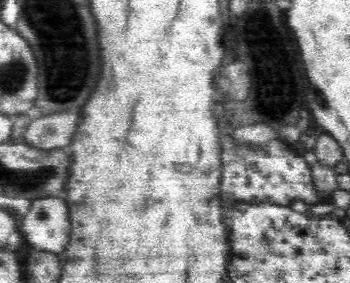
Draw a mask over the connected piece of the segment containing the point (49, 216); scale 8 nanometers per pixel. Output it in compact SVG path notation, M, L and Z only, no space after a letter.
M59 196L31 200L31 208L21 219L19 232L23 241L27 239L37 251L63 253L71 233L66 200Z

